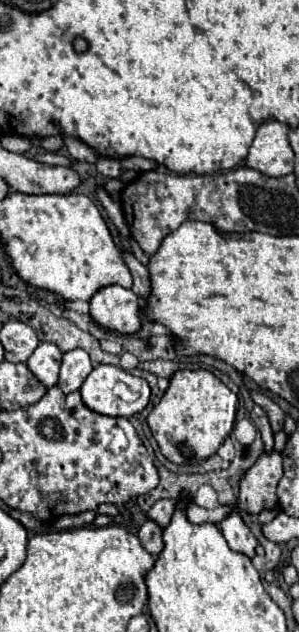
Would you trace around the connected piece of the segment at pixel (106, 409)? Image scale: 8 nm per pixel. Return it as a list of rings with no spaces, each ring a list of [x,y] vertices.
[[[97,365],[81,387],[83,403],[95,413],[111,415],[111,417],[131,417],[131,415],[143,411],[149,403],[149,393],[151,391],[149,391],[149,385],[145,379],[131,375],[129,371],[115,367],[115,365]]]

